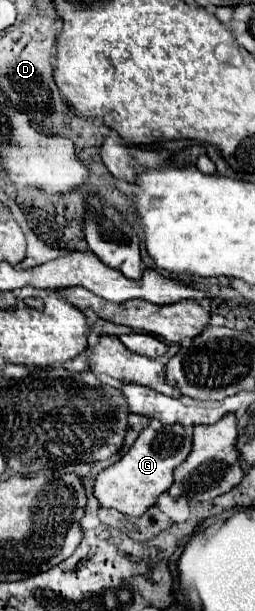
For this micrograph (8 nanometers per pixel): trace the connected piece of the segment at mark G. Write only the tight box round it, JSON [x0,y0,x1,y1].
[93,425,191,515]

